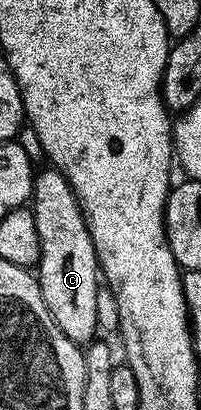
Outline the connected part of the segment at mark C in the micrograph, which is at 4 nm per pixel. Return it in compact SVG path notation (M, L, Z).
M46 169L36 173L33 191L33 213L41 244L37 267L41 296L61 332L65 332L69 340L87 344L96 337L97 292L101 285L99 261L71 185L61 171Z

